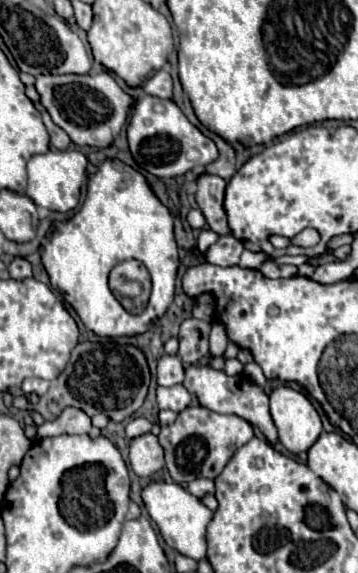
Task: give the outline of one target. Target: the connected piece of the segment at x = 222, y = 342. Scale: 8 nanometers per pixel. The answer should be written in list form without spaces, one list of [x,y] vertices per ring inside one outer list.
[[[214,322],[212,324],[212,332],[210,332],[210,354],[212,356],[222,356],[228,344],[228,336],[226,336],[226,326],[222,322]]]

